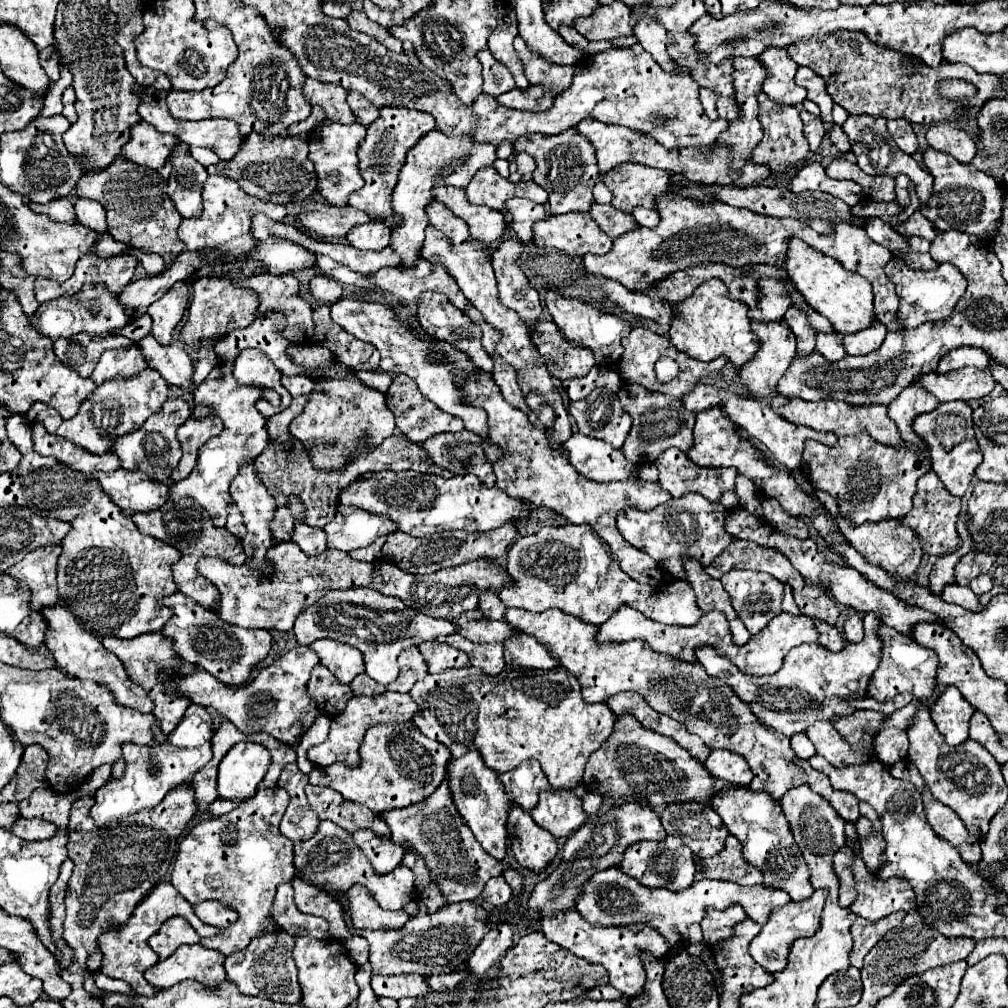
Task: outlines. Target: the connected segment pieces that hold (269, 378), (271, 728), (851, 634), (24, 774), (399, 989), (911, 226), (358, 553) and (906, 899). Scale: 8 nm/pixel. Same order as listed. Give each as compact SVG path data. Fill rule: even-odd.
M255 348L243 350L239 354L239 358L235 360L233 376L243 386L267 386L267 388L277 390L281 396L281 405L279 407L271 407L270 409L256 407L266 417L283 411L291 403L291 395L281 386L281 372L275 370L273 362L261 350L255 350Z
M297 646L285 656L277 658L271 666L263 668L257 674L257 678L253 678L251 682L239 688L221 684L215 676L207 674L201 668L191 676L181 678L177 682L177 688L181 694L187 694L193 704L199 704L205 708L213 706L243 734L267 732L285 744L295 744L313 726L315 718L319 716L317 704L305 694L305 684L309 680L313 666L317 664L319 664L319 658L309 646Z
M853 614L845 622L845 638L847 638L847 642L863 640L863 618L861 618L861 614Z
M29 744L25 748L21 766L17 768L17 790L15 790L17 802L29 798L33 790L47 784L47 776L45 776L47 760L49 760L49 754L39 744Z
M419 974L373 976L371 986L377 996L387 996L387 998L395 998L395 1000L401 1000L405 996L425 996L429 992L427 978L419 976Z
M919 210L913 212L913 216L911 216L907 222L895 226L895 230L897 230L899 234L907 236L907 238L911 238L911 236L921 236L921 238L927 238L929 242L933 242L933 240L937 238L937 234L939 234L939 230L933 226L933 222L929 222Z
M377 538L373 544L365 546L365 548L359 548L359 550L353 550L349 556L355 558L355 560L361 560L361 562L375 562L379 556L381 556L381 548L385 544L385 538Z
M847 822L845 824L845 832L847 832L847 844L853 850L853 866L851 866L851 870L853 870L853 878L855 878L855 890L859 892L857 898L855 898L855 902L849 906L849 910L853 914L857 914L857 916L867 918L867 920L879 920L883 916L889 916L891 912L915 908L915 894L913 894L909 882L883 882L883 880L875 878L873 874L869 874L867 866L859 858L859 838L857 838L855 824Z

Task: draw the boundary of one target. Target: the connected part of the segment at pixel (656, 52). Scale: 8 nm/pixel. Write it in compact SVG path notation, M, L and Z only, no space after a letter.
M653 8L643 16L639 18L639 22L635 24L633 28L639 44L655 58L655 62L671 72L671 74L679 74L679 72L685 72L685 74L691 74L691 68L685 68L685 66L679 66L675 60L669 58L667 50L665 50L665 40L667 40L667 32L663 30L663 26L659 26L655 22L655 12Z

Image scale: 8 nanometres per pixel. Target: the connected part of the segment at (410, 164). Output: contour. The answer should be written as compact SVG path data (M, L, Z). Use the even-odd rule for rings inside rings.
M431 130L425 138L421 138L405 158L405 166L399 172L395 190L391 194L393 202L393 212L401 216L401 224L395 226L391 232L391 242L389 248L393 248L401 256L399 268L411 268L415 262L421 258L421 246L425 238L425 228L427 228L427 214L425 206L433 200L431 198L431 188L437 182L463 188L471 180L471 174L483 166L493 166L495 162L495 146L475 146L471 142L471 136L445 136L439 130Z

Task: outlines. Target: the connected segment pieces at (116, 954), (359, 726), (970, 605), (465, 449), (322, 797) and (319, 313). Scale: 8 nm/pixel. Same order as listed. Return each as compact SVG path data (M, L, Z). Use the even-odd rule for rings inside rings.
M161 882L159 886L155 886L151 890L151 894L147 898L143 898L143 902L139 902L139 906L135 908L133 916L125 922L125 926L117 928L117 930L109 930L99 938L101 944L101 952L103 952L103 962L101 962L101 970L103 974L111 976L111 978L119 978L125 980L127 984L131 984L131 988L141 994L141 996L155 996L159 990L151 984L147 984L147 980L143 978L143 972L151 966L155 966L159 962L159 956L151 950L151 946L147 944L149 936L155 934L159 930L159 926L171 918L171 916L183 916L187 918L189 923L195 928L200 937L212 937L221 932L221 929L205 924L195 916L193 906L189 902L185 902L185 898L169 884L169 882Z
M383 692L371 698L353 698L353 702L347 704L347 710L343 710L343 714L333 718L329 738L323 744L313 746L307 752L307 758L311 758L311 762L315 762L317 766L331 766L335 762L343 762L345 766L359 766L361 764L359 746L369 728L379 724L393 724L393 726L407 724L413 720L417 710L419 710L417 702L409 694L399 694L399 692Z
M947 584L941 592L941 598L945 602L951 602L951 604L959 604L967 610L979 610L981 604L979 604L979 598L971 592L969 586L959 586L959 584Z
M469 430L457 434L439 434L421 444L437 466L453 474L475 474L487 488L495 486L495 474L481 448L481 438Z
M307 784L305 792L307 792L307 800L309 800L311 808L317 812L319 820L331 820L337 826L345 828L347 832L369 828L379 838L391 836L391 830L389 830L387 822L383 822L383 818L375 816L367 806L359 806L355 802L345 800L339 792L331 790L329 786Z
M319 306L313 310L315 322L315 342L327 346L339 362L351 366L355 370L377 370L379 368L379 350L375 346L365 344L337 326L329 316L329 306Z

